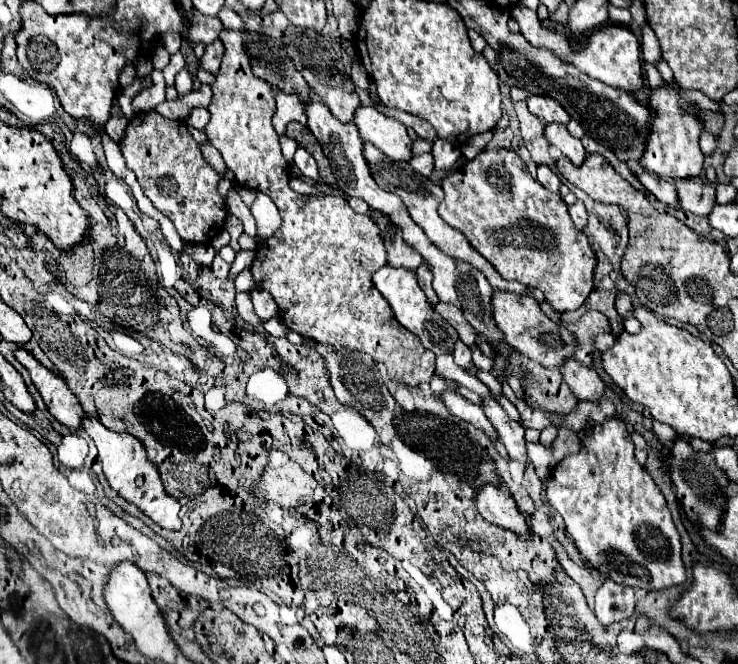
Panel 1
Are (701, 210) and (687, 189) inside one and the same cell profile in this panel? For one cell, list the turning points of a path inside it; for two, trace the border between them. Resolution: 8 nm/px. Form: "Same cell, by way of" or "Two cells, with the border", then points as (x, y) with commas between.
Same cell, by way of (699, 209)

